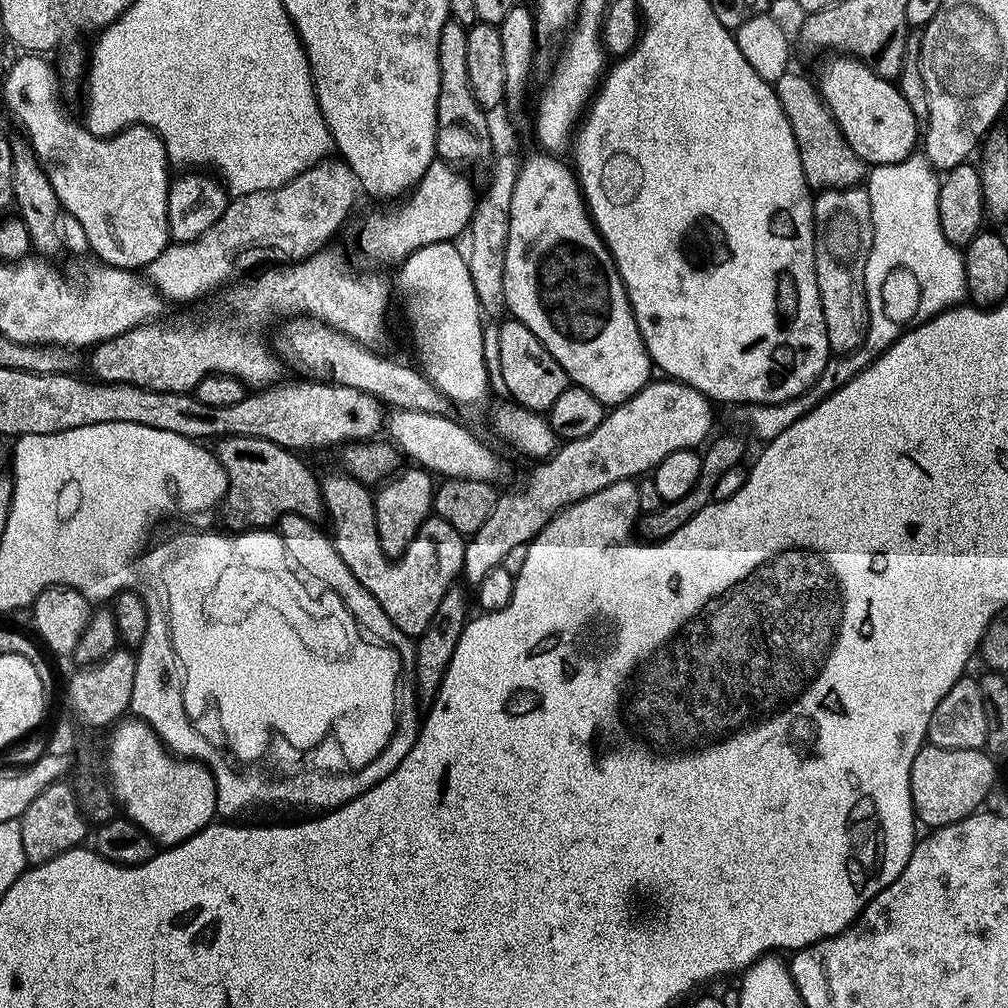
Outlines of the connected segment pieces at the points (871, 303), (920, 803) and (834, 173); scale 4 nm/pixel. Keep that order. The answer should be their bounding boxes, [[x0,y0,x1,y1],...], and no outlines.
[[863,154,965,352],[910,746,996,829],[774,70,866,190]]

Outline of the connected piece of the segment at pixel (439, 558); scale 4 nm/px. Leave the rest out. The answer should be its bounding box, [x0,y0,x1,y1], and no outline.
[318,470,465,638]

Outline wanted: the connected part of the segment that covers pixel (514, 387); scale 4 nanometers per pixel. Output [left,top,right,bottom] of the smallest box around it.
[496,318,570,413]

